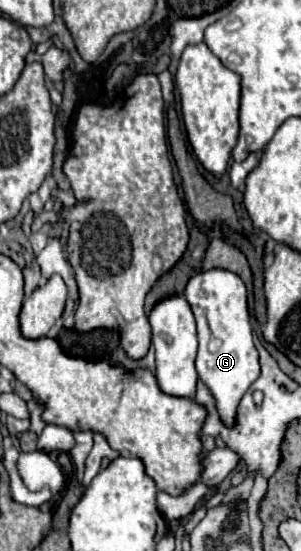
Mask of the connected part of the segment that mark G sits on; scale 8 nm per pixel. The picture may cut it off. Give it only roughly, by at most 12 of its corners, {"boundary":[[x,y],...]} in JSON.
{"boundary":[[227,269],[183,291],[197,373],[225,425],[259,377],[247,289]]}

